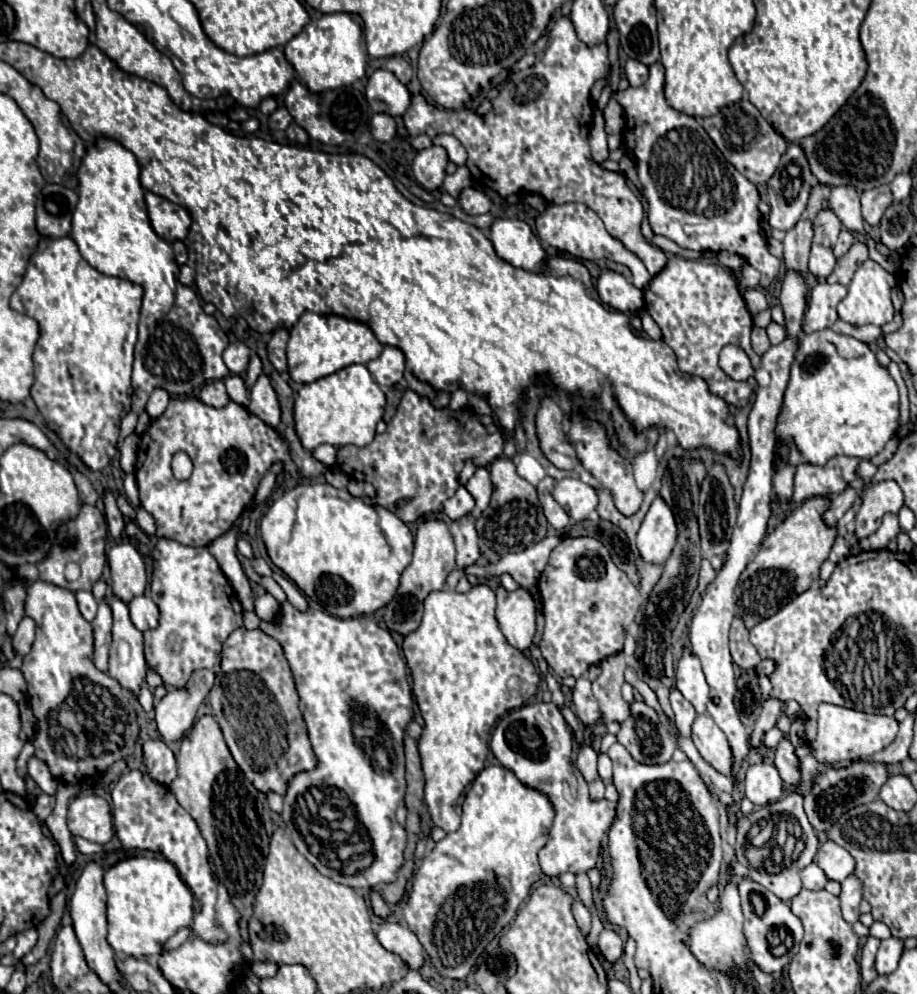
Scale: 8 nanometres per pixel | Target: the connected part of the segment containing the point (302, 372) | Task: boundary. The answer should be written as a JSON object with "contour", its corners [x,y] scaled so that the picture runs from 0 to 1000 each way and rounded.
{"contour":[[[332,314],[316,332],[316,342],[312,350],[314,376],[325,386],[338,386],[382,366],[401,366],[414,354],[417,346],[410,342],[408,334],[399,326],[364,316],[347,318],[342,314]]]}

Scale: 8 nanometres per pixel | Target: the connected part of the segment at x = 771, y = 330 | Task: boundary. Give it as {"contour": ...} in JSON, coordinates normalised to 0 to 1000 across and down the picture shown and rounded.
{"contour":[[[840,324],[840,328],[835,330],[835,334],[838,334],[838,340],[840,340],[840,344],[842,344],[844,348],[851,346],[851,344],[855,344],[855,340],[859,338],[857,332],[855,332],[853,328],[848,328],[846,324]]]}

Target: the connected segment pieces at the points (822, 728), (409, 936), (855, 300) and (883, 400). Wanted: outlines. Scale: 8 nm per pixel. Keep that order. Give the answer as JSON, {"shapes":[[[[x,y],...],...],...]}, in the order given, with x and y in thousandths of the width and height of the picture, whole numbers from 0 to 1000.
{"shapes":[[[[894,708],[892,710],[892,740],[883,748],[885,759],[894,767],[914,767],[914,765],[933,765],[949,761],[957,755],[964,755],[975,746],[979,738],[979,726],[971,720],[951,720],[944,716],[909,710],[909,708]]],[[[414,928],[412,930],[412,936],[410,936],[410,944],[414,946],[414,950],[434,960],[447,974],[456,976],[462,968],[462,956],[454,944],[454,940],[445,934],[445,932],[438,932],[434,928]]],[[[944,262],[936,268],[927,288],[925,288],[925,298],[914,306],[914,318],[920,324],[933,326],[933,328],[942,328],[942,326],[955,326],[962,328],[966,324],[973,324],[975,320],[975,310],[973,310],[973,302],[971,302],[971,294],[973,288],[977,286],[977,280],[973,274],[964,272],[960,266],[955,266],[953,262]]],[[[907,330],[872,336],[862,384],[845,431],[851,445],[862,451],[859,459],[848,460],[850,463],[869,470],[876,465],[901,467],[901,463],[914,457],[951,461],[977,437],[979,423],[979,388],[947,346],[914,336]]]]}

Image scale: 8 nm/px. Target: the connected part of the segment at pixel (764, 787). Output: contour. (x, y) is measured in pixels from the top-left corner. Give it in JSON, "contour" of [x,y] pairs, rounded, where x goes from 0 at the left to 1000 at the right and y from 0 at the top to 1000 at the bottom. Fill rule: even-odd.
{"contour":[[[827,767],[820,769],[814,777],[814,803],[822,811],[838,811],[855,799],[855,785],[842,769]]]}

